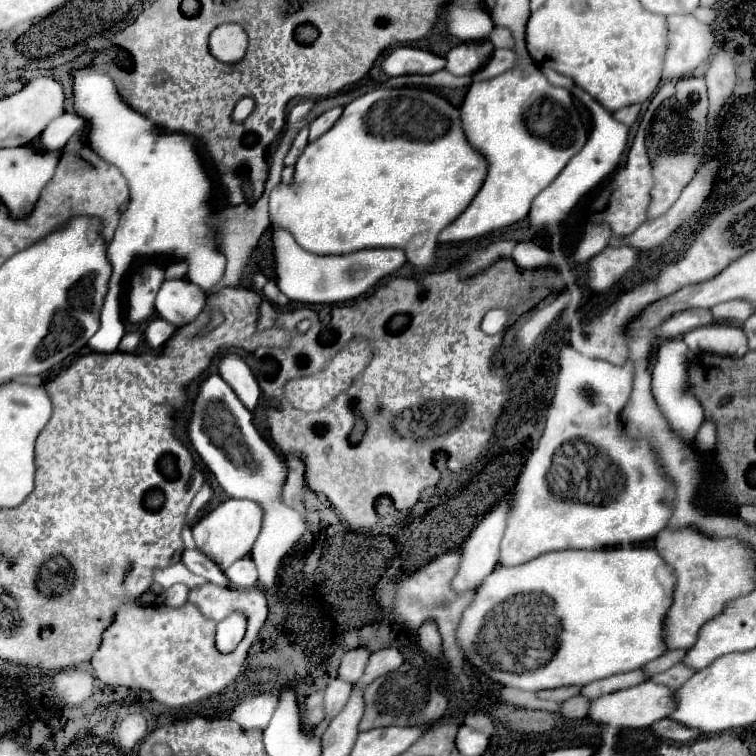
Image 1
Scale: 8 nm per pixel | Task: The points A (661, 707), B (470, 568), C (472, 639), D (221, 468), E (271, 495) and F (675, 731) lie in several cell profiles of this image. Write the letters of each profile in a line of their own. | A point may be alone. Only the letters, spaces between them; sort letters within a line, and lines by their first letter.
A
B
C
D E
F

